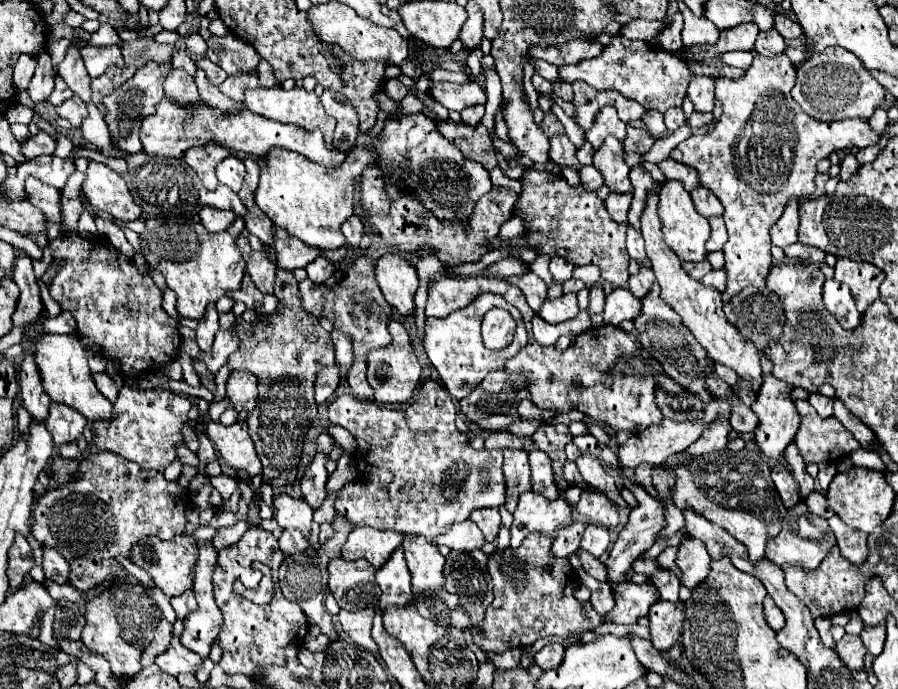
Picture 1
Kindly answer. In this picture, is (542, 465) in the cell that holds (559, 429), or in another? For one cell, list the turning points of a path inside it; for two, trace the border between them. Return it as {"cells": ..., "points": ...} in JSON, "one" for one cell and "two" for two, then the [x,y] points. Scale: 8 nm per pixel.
{"cells":"two","points":[[530,450],[540,449],[548,454],[553,462],[557,483],[563,489]]}

